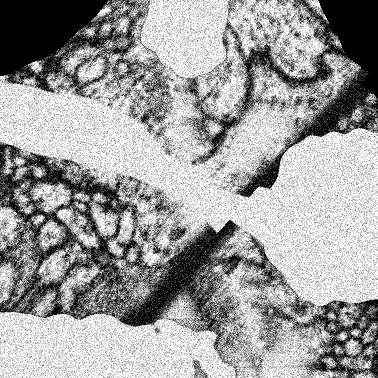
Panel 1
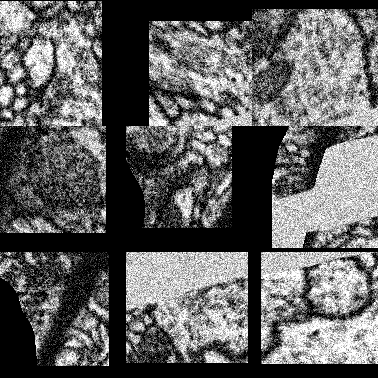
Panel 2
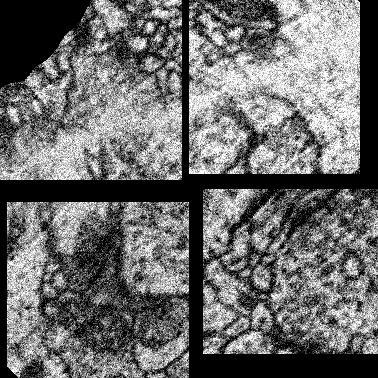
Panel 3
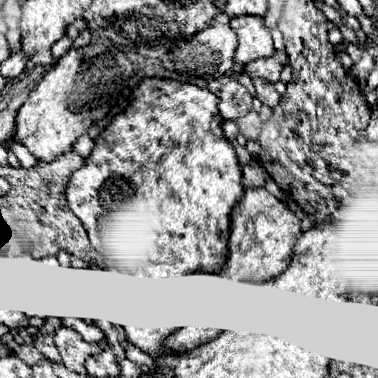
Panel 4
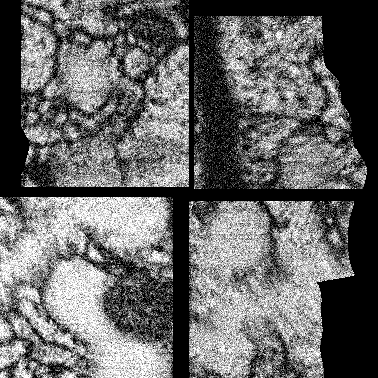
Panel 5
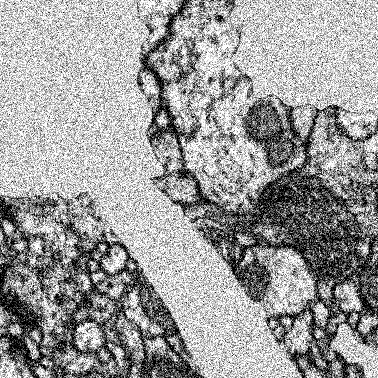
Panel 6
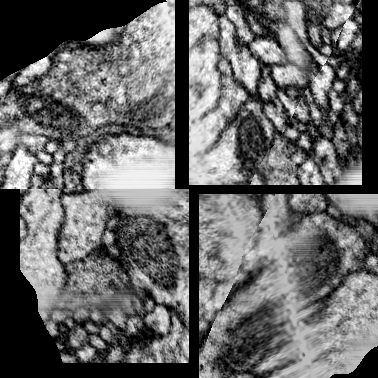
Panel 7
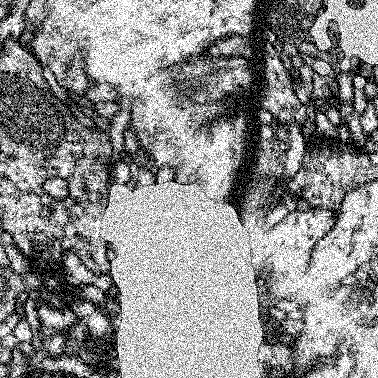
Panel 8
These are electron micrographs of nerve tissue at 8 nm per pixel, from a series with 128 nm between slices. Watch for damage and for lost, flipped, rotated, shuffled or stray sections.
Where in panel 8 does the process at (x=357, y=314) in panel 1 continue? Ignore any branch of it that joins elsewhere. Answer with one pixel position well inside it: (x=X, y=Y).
(x=190, y=92)

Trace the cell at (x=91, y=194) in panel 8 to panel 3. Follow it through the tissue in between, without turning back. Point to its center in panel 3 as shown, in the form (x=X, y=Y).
(x=315, y=307)

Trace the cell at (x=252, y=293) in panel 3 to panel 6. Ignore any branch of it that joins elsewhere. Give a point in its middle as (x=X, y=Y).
(x=88, y=335)

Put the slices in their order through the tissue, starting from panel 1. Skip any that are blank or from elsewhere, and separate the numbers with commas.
1, 6, 2, 5, 4, 3, 8, 7

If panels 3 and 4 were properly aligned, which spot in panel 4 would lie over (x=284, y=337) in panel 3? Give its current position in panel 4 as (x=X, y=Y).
(x=317, y=69)

